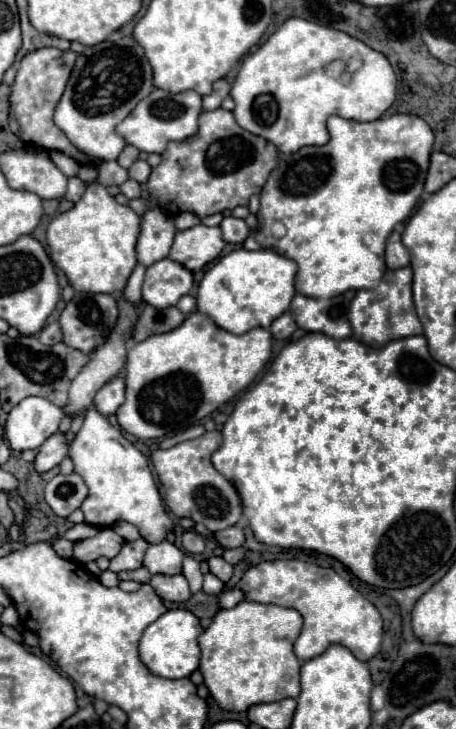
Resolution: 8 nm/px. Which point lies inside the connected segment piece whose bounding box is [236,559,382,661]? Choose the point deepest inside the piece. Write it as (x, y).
(334, 612)

